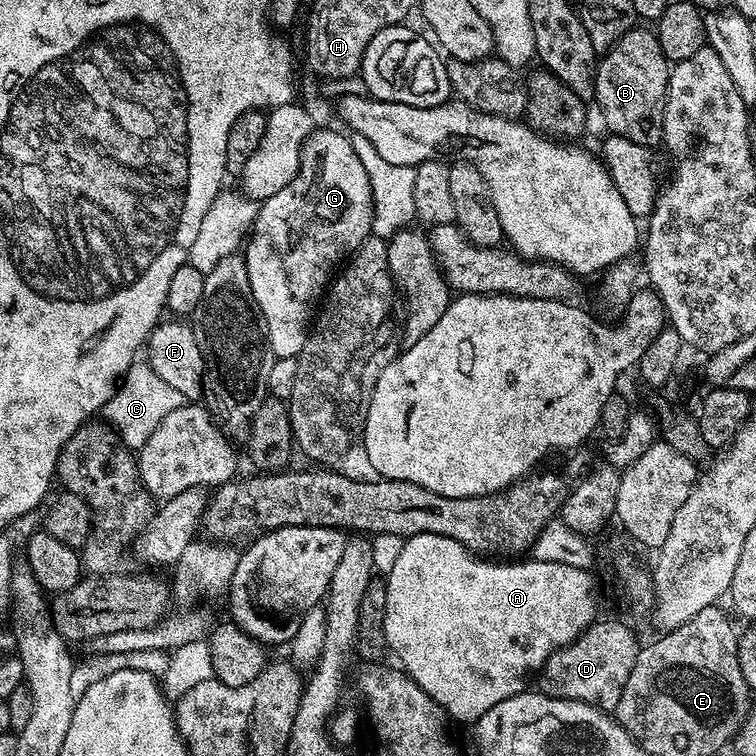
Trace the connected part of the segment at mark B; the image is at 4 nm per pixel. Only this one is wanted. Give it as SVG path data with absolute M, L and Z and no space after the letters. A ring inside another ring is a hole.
M637 26L622 34L619 42L601 55L596 65L594 100L600 103L600 112L608 123L607 131L622 138L630 138L630 142L659 145L664 139L664 100L668 96L669 71L670 62L666 54L662 54L662 46L651 27Z

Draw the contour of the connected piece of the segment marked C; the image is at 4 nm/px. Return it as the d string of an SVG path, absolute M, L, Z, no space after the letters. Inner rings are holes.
M142 360L135 361L121 377L119 386L102 409L105 421L116 429L121 443L132 450L139 450L152 432L160 426L169 412L182 407L185 398L174 386L169 386Z

